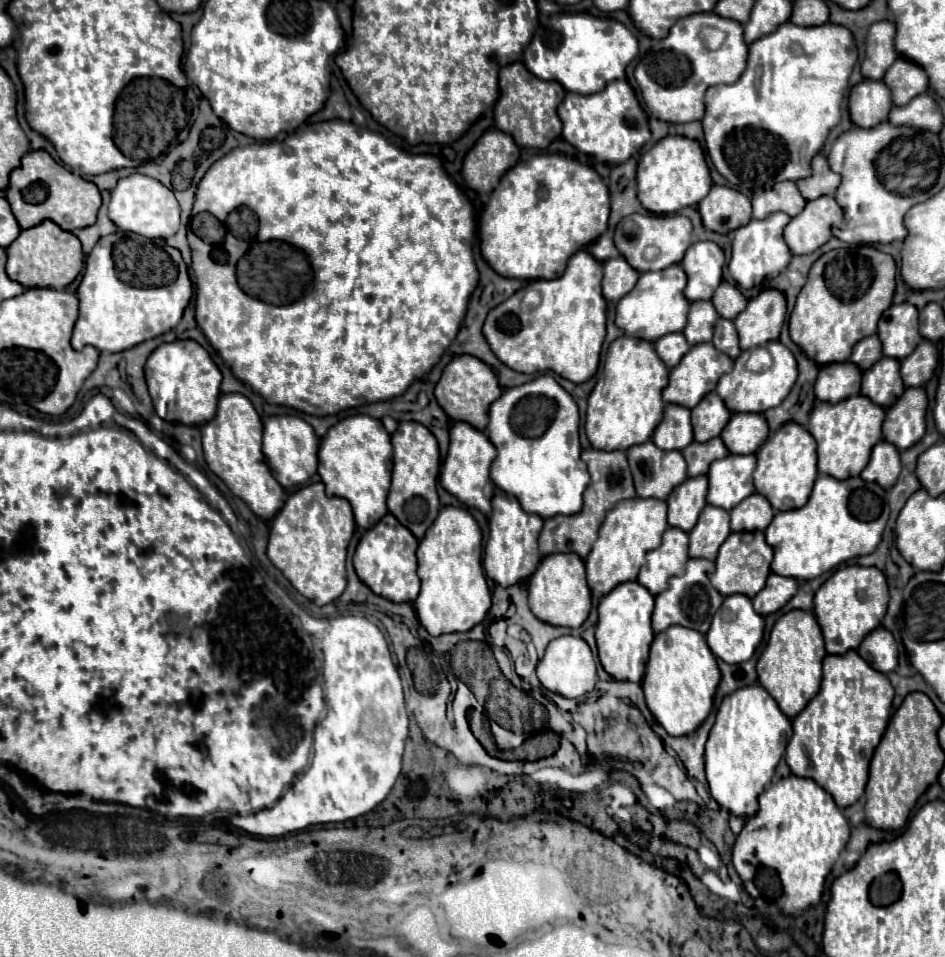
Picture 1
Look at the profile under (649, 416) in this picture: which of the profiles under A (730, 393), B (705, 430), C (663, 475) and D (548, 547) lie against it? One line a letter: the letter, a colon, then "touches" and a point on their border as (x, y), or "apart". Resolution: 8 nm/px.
A: apart
B: apart
C: touches (638, 444)
D: touches (607, 450)

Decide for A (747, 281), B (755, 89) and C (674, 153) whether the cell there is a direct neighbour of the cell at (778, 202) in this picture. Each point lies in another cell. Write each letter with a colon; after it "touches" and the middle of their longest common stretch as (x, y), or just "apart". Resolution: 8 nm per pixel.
A: touches (772, 213)
B: touches (774, 183)
C: apart

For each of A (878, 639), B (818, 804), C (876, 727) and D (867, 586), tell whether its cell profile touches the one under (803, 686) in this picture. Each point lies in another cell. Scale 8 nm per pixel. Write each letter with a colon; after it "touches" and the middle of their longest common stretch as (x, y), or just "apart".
A: apart
B: apart
C: touches (818, 689)
D: touches (821, 631)

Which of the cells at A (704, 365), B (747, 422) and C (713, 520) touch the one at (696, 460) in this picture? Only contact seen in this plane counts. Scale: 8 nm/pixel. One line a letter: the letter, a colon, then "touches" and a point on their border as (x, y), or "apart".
A: apart
B: touches (724, 444)
C: apart

